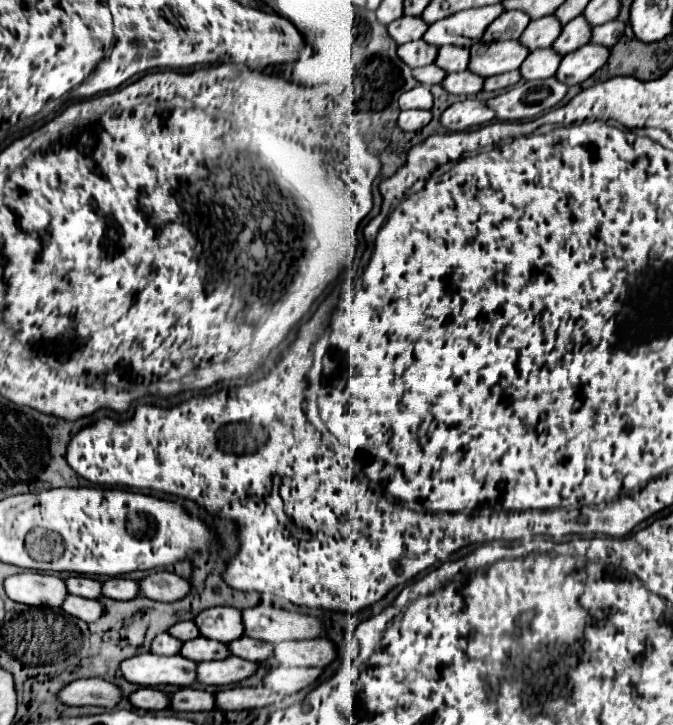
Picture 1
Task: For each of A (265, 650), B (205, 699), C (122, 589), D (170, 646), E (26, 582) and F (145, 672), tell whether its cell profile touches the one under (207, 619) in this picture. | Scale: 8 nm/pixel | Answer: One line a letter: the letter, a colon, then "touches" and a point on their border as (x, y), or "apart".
A: touches (236, 639)
B: apart
C: apart
D: apart
E: apart
F: apart

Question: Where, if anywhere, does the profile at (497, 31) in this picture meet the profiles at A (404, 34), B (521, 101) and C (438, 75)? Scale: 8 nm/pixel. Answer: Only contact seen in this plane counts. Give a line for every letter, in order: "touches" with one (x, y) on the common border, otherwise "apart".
A: apart
B: apart
C: apart

